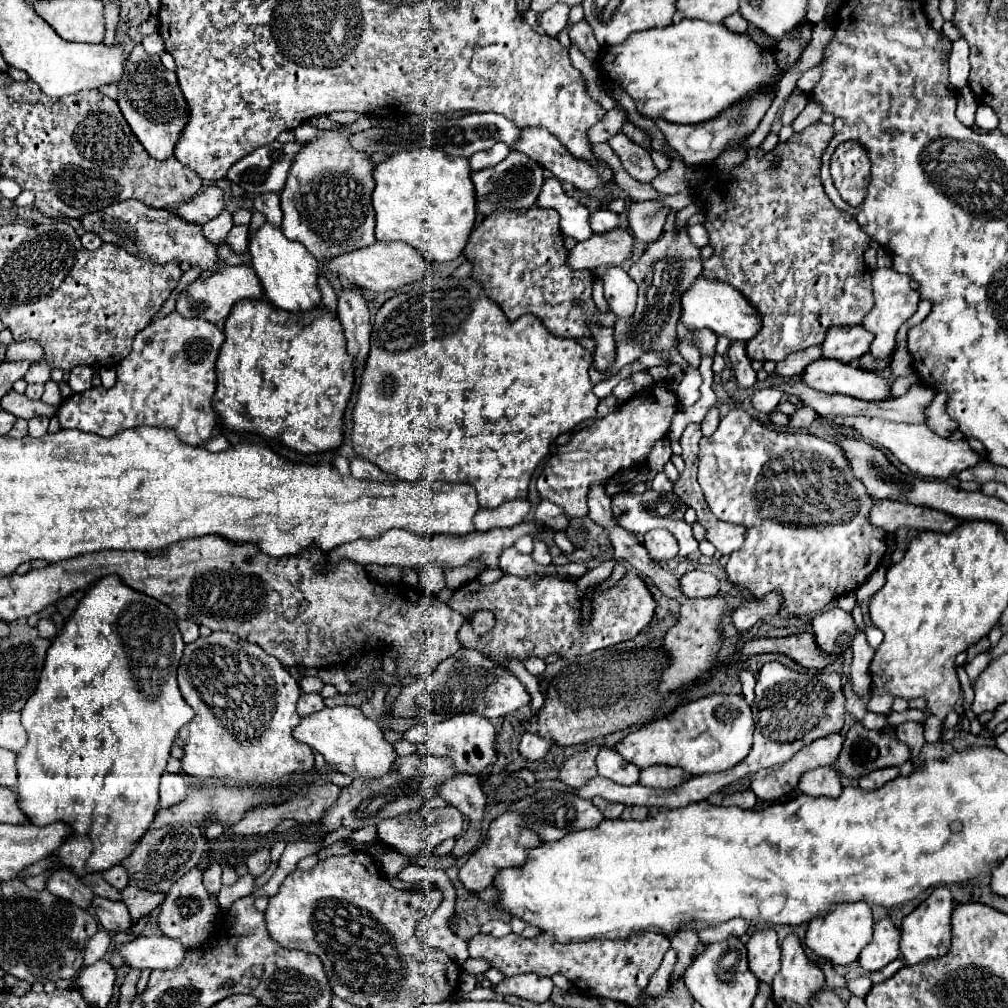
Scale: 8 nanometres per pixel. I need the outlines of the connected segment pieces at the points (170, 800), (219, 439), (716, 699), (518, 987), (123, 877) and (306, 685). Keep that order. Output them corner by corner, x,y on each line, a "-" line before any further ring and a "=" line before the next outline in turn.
163,773
159,809
171,809
173,805
179,805
181,797
185,797
185,793
189,791
189,785
193,785
193,783
197,783
197,781
189,779
189,775
=
219,434
206,443
206,449
213,453
225,451
230,447
230,443
223,434
=
713,693
677,707
669,717
655,719
623,737
615,751
641,769
651,765
677,765
691,775
719,773
741,763
753,745
753,715
741,695
=
525,973
525,975
507,977
505,981
501,981
501,985
494,987
494,991
503,995
503,997
515,995
519,999
527,999
527,1001
533,1001
533,1003
543,1003
551,997
553,987
555,985
549,977
=
115,865
115,867
111,867
109,871
105,871
103,873
103,877
105,877
105,881
107,883
111,883
115,889
125,889
127,885
129,885
129,875
127,875
127,871
125,871
125,867
123,865
=
303,677
299,681
303,693
319,693
323,689
323,681
319,677

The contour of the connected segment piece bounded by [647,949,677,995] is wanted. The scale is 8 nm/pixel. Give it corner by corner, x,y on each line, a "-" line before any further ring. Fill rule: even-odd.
669,949
669,951
665,953
665,959
663,959
661,967
659,967
657,973
651,977
651,983
649,983
649,987
647,987
647,993
659,995
659,993
663,993
663,991
667,989
667,983
669,983
669,977
671,977
671,971
673,971
675,963
677,963
677,951
675,951
675,949

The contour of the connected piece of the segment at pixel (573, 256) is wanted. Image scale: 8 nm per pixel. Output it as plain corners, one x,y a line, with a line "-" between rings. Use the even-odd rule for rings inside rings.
611,229
609,233
591,235
569,251
569,265
573,269
597,269
601,265
621,265
633,253
633,237
627,229

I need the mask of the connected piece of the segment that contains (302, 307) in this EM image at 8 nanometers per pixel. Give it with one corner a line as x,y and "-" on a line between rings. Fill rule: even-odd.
265,221
257,231
249,233
249,255
251,255
251,267
255,269
265,289
265,297
275,307
299,313
321,305
321,293
317,287
317,275
319,275
317,259
313,259
311,253
307,253
307,249
301,243
289,241
283,235
281,227

